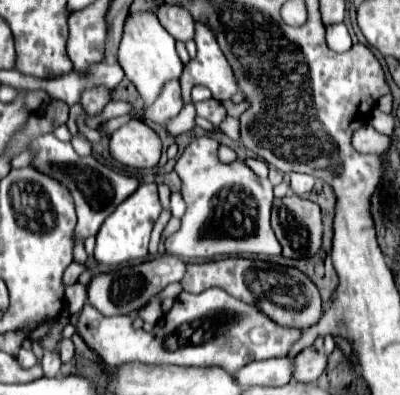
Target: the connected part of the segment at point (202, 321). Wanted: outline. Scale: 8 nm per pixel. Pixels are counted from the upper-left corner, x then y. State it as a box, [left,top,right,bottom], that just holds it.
[77,289,301,373]

